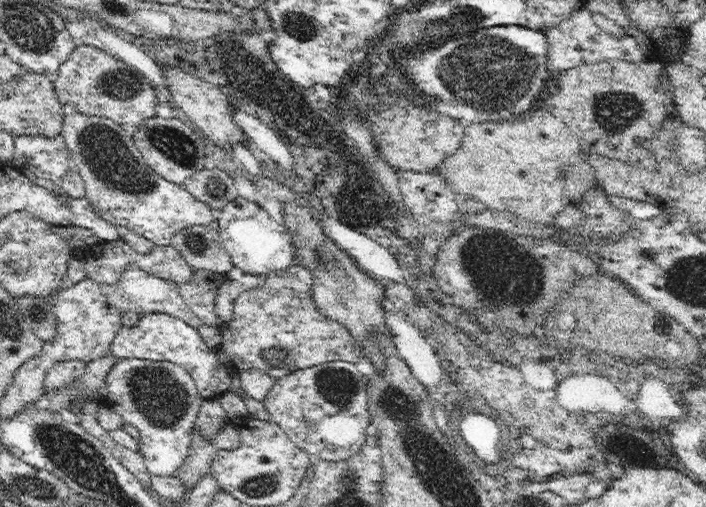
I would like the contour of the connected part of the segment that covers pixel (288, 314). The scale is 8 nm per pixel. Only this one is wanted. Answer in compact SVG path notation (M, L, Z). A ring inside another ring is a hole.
M292 265L258 275L260 284L242 292L235 300L233 318L221 327L220 349L230 357L238 369L259 369L267 371L275 379L293 374L295 371L318 366L326 362L348 362L357 364L364 356L359 341L349 328L329 319L314 303L314 277L304 265Z

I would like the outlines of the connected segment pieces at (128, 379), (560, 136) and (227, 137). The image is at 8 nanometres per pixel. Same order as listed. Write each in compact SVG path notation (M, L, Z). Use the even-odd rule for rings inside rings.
M122 358L108 372L105 380L108 389L107 403L122 417L123 422L136 426L140 432L140 452L144 455L145 465L151 474L172 477L183 461L187 459L193 440L194 420L203 398L188 372L170 362L146 361L136 358Z
M536 108L530 112L526 111L526 114L516 114L512 118L502 119L483 119L482 122L465 123L461 128L462 137L460 146L456 149L454 154L451 154L446 160L443 160L436 166L436 171L441 172L448 181L448 184L458 192L464 192L464 194L472 194L476 200L484 202L488 208L499 210L510 210L510 212L516 212L520 216L532 216L534 220L542 220L544 224L550 224L554 218L570 205L575 207L580 206L583 196L590 190L598 186L596 169L587 163L587 157L584 149L579 143L579 137L570 131L567 124L554 116L546 108Z
M162 64L162 74L166 78L166 84L168 84L168 90L174 99L175 106L186 114L190 122L196 124L204 134L212 138L218 146L224 146L224 144L232 146L232 142L246 140L242 130L232 122L232 116L228 110L228 100L220 88L216 88L212 82L206 82L194 74L188 74L182 68L174 68L168 64Z

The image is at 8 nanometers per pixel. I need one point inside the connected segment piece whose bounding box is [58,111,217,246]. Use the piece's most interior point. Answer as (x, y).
(120, 186)

